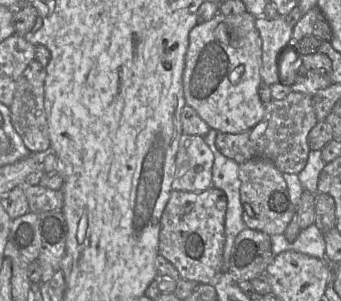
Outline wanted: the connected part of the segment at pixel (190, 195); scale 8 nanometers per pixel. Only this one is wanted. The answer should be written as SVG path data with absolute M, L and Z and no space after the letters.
M221 189L174 191L161 217L159 254L177 269L181 279L213 284L222 274L227 197Z

